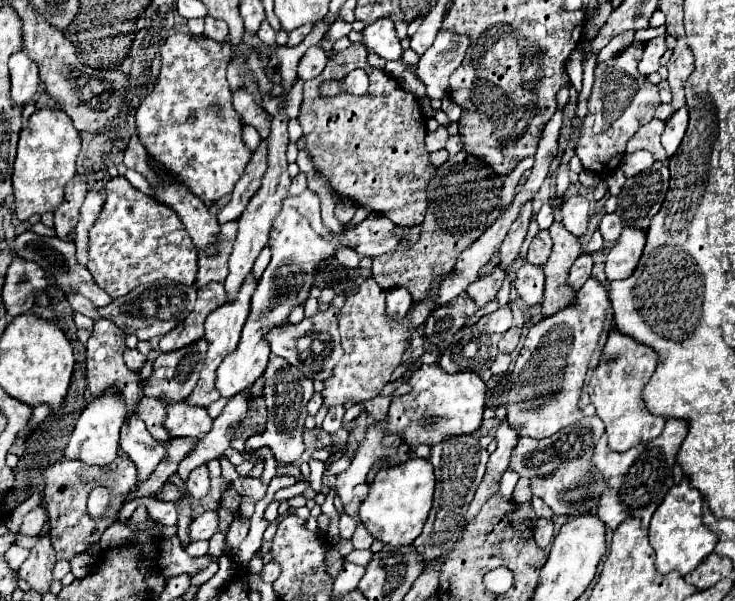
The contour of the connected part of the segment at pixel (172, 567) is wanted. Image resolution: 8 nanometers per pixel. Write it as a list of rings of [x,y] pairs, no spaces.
[[[177,536],[161,540],[161,560],[158,562],[158,567],[164,576],[175,576],[181,572],[195,576],[203,572],[211,562],[215,562],[215,558],[209,558],[207,554],[197,560],[191,560]]]

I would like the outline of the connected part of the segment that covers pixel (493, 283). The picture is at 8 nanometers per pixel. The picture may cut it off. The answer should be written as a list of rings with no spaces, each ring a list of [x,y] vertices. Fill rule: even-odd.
[[[495,268],[493,272],[481,276],[479,280],[475,280],[469,286],[469,296],[475,298],[479,302],[479,306],[483,306],[487,300],[493,300],[495,294],[501,288],[501,282],[505,278],[505,272],[501,272],[501,268]]]

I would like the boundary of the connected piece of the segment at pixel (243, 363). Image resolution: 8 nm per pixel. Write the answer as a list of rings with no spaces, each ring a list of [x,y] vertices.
[[[305,190],[299,196],[289,196],[283,200],[281,214],[273,220],[269,234],[269,246],[273,258],[265,268],[259,286],[251,298],[251,316],[243,326],[243,334],[235,352],[227,354],[217,368],[215,388],[223,398],[233,398],[239,392],[245,392],[265,370],[269,360],[269,344],[263,340],[263,334],[273,326],[287,322],[291,308],[297,302],[305,302],[309,288],[313,286],[313,274],[317,264],[329,256],[335,256],[337,238],[323,226],[319,214],[319,198],[311,190]]]

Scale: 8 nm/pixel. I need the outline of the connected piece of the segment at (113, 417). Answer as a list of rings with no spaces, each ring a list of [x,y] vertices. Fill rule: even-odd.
[[[107,388],[103,394],[95,396],[85,410],[81,412],[75,430],[71,432],[69,444],[63,450],[63,458],[67,460],[79,460],[85,464],[97,464],[97,466],[107,466],[115,460],[117,456],[117,446],[119,446],[119,430],[127,420],[127,404],[123,400],[123,394],[117,388]]]

